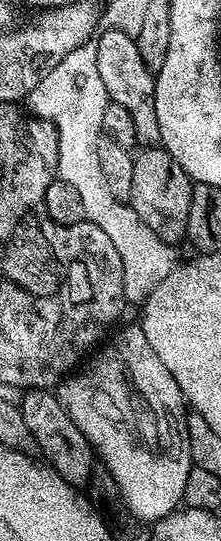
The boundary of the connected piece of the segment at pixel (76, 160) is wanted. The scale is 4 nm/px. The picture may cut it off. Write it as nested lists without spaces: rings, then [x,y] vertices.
[[[70,66],[51,70],[34,88],[34,92],[28,94],[26,106],[29,106],[27,106],[27,109],[35,117],[43,118],[45,122],[50,123],[56,129],[56,135],[58,136],[56,172],[59,181],[70,184],[70,188],[74,188],[74,192],[78,192],[78,196],[82,200],[85,219],[91,225],[102,228],[102,232],[106,232],[106,236],[110,236],[110,244],[114,244],[114,248],[118,248],[118,256],[122,260],[122,268],[124,269],[125,303],[132,304],[132,302],[136,302],[136,304],[142,304],[150,296],[150,292],[154,292],[154,288],[158,288],[158,284],[162,284],[162,280],[166,280],[166,276],[170,276],[170,272],[177,266],[178,257],[176,258],[175,254],[177,251],[173,247],[167,246],[162,240],[158,240],[146,228],[146,224],[142,224],[142,220],[134,213],[131,205],[116,201],[107,191],[101,176],[97,154],[98,143],[102,138],[102,120],[98,120],[98,116],[102,116],[102,112],[92,112],[92,104],[84,104],[80,100],[80,88],[76,88],[76,82],[74,82],[72,74],[74,72],[70,70]]]

